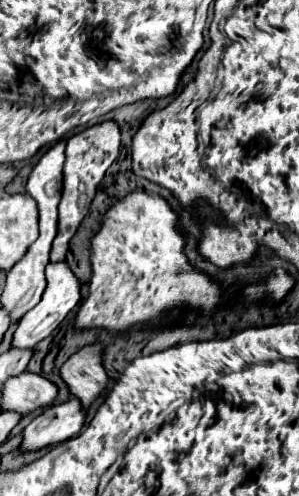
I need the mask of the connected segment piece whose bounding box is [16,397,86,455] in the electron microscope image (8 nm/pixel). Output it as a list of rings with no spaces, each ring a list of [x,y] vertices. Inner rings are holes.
[[[70,397],[62,405],[50,405],[38,417],[34,417],[32,423],[24,429],[22,441],[16,451],[20,455],[26,455],[68,441],[82,431],[84,417],[86,411],[74,397]]]

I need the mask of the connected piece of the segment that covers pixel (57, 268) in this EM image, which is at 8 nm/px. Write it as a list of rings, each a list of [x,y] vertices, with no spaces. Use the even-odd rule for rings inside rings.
[[[48,263],[48,267],[46,267],[46,289],[44,289],[42,301],[20,319],[20,323],[14,331],[12,347],[32,349],[38,341],[46,339],[66,319],[66,315],[76,307],[78,301],[80,301],[80,281],[76,279],[76,275],[68,269],[66,263]]]

